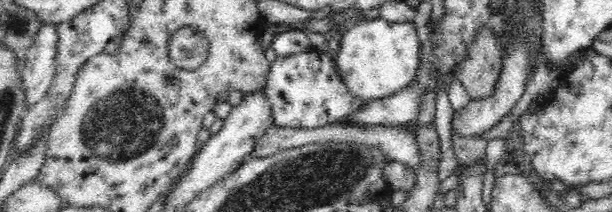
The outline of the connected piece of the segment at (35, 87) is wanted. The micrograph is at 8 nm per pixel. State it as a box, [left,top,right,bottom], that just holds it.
[22,21,58,107]

